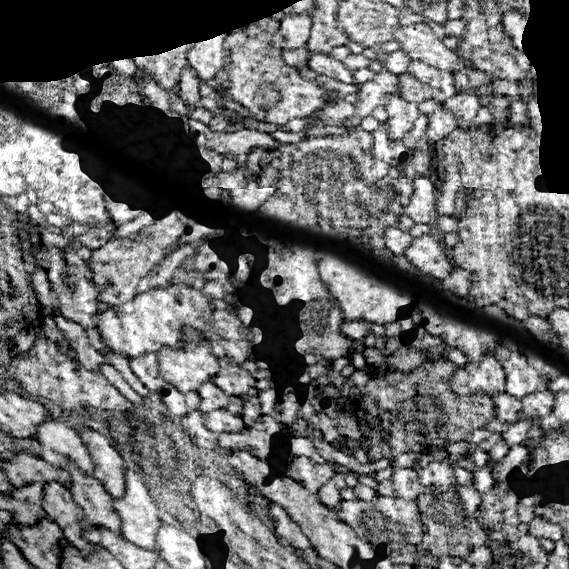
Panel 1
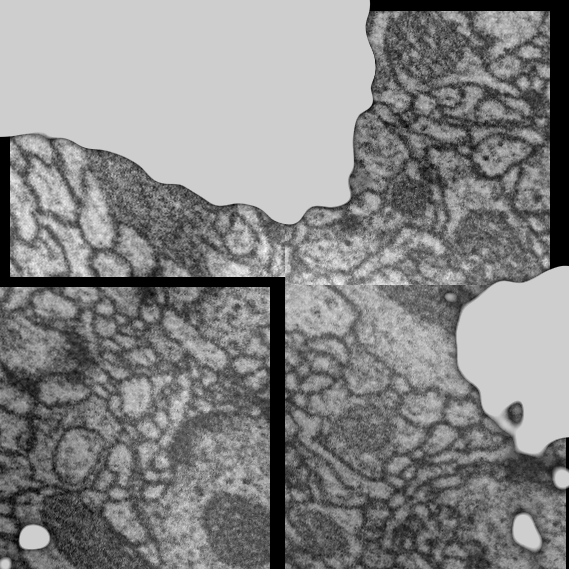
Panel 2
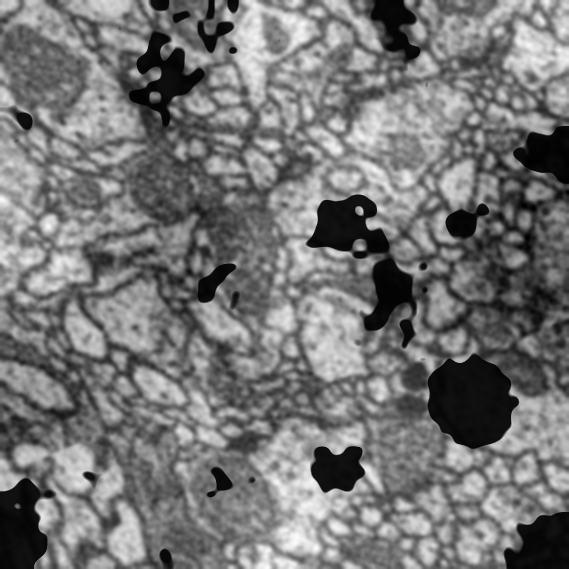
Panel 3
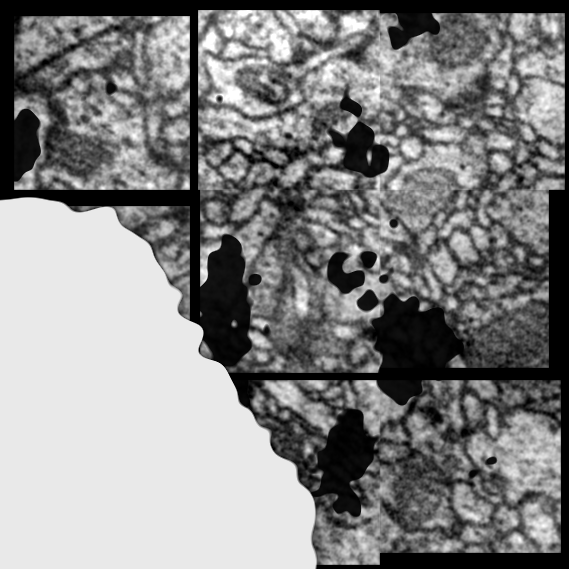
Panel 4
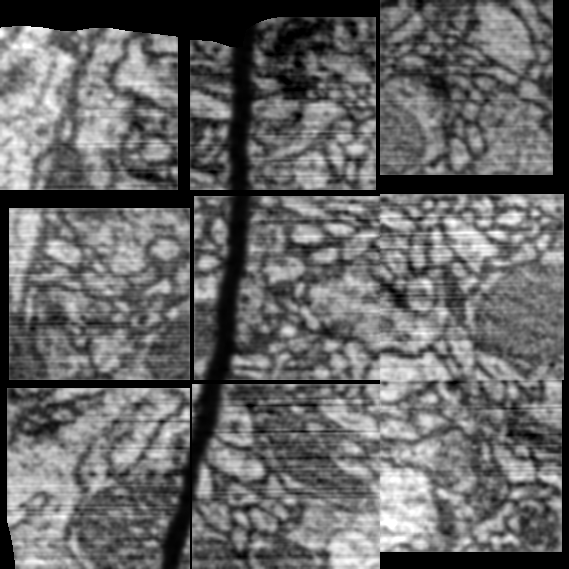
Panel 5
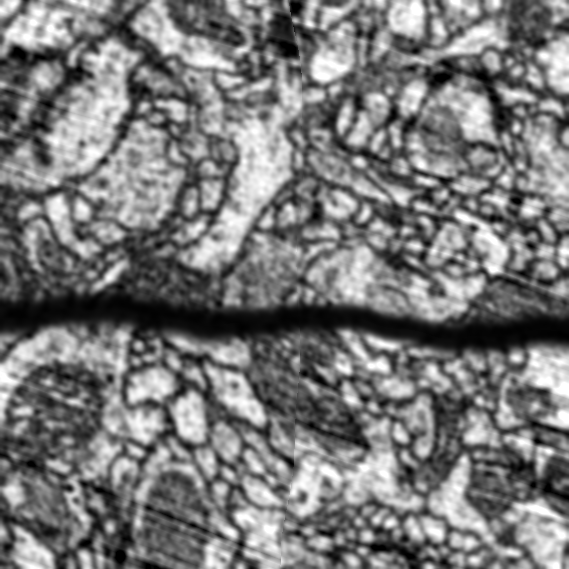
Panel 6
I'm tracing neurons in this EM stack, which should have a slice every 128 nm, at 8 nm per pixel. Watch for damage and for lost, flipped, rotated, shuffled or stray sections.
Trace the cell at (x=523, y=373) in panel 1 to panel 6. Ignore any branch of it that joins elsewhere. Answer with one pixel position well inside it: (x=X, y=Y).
(x=524, y=442)

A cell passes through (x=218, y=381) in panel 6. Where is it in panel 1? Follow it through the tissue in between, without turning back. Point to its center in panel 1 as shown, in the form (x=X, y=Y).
(x=187, y=370)

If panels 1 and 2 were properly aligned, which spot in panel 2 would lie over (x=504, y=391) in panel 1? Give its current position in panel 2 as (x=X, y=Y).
(x=437, y=412)

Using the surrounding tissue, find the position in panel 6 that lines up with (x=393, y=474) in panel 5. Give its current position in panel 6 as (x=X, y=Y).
(x=368, y=421)

